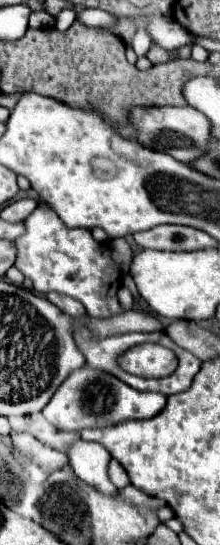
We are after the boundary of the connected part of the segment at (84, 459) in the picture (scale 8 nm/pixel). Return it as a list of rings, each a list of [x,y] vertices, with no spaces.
[[[77,440],[73,442],[67,450],[65,450],[71,468],[75,470],[75,474],[85,480],[87,484],[91,484],[93,488],[97,488],[103,494],[113,494],[117,492],[117,488],[113,486],[113,482],[109,480],[107,474],[107,466],[111,460],[111,454],[105,450],[105,446],[101,446],[99,442],[87,442],[87,440]]]

